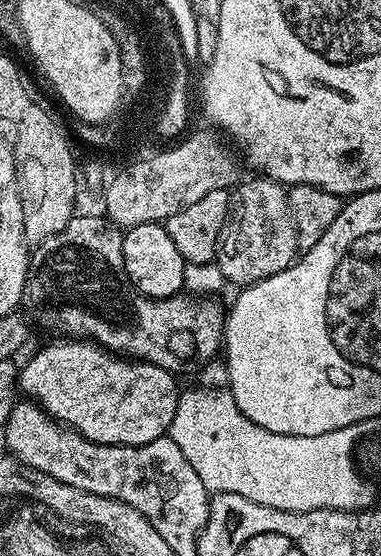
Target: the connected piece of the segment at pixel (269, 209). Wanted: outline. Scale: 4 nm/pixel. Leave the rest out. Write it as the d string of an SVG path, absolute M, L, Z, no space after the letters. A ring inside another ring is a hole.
M261 174L253 178L255 180L243 179L233 189L230 214L226 217L226 225L222 228L222 239L218 242L216 263L223 272L224 280L231 285L232 283L238 284L237 286L255 284L272 274L280 274L294 263L300 252L287 189L277 180L269 180Z

